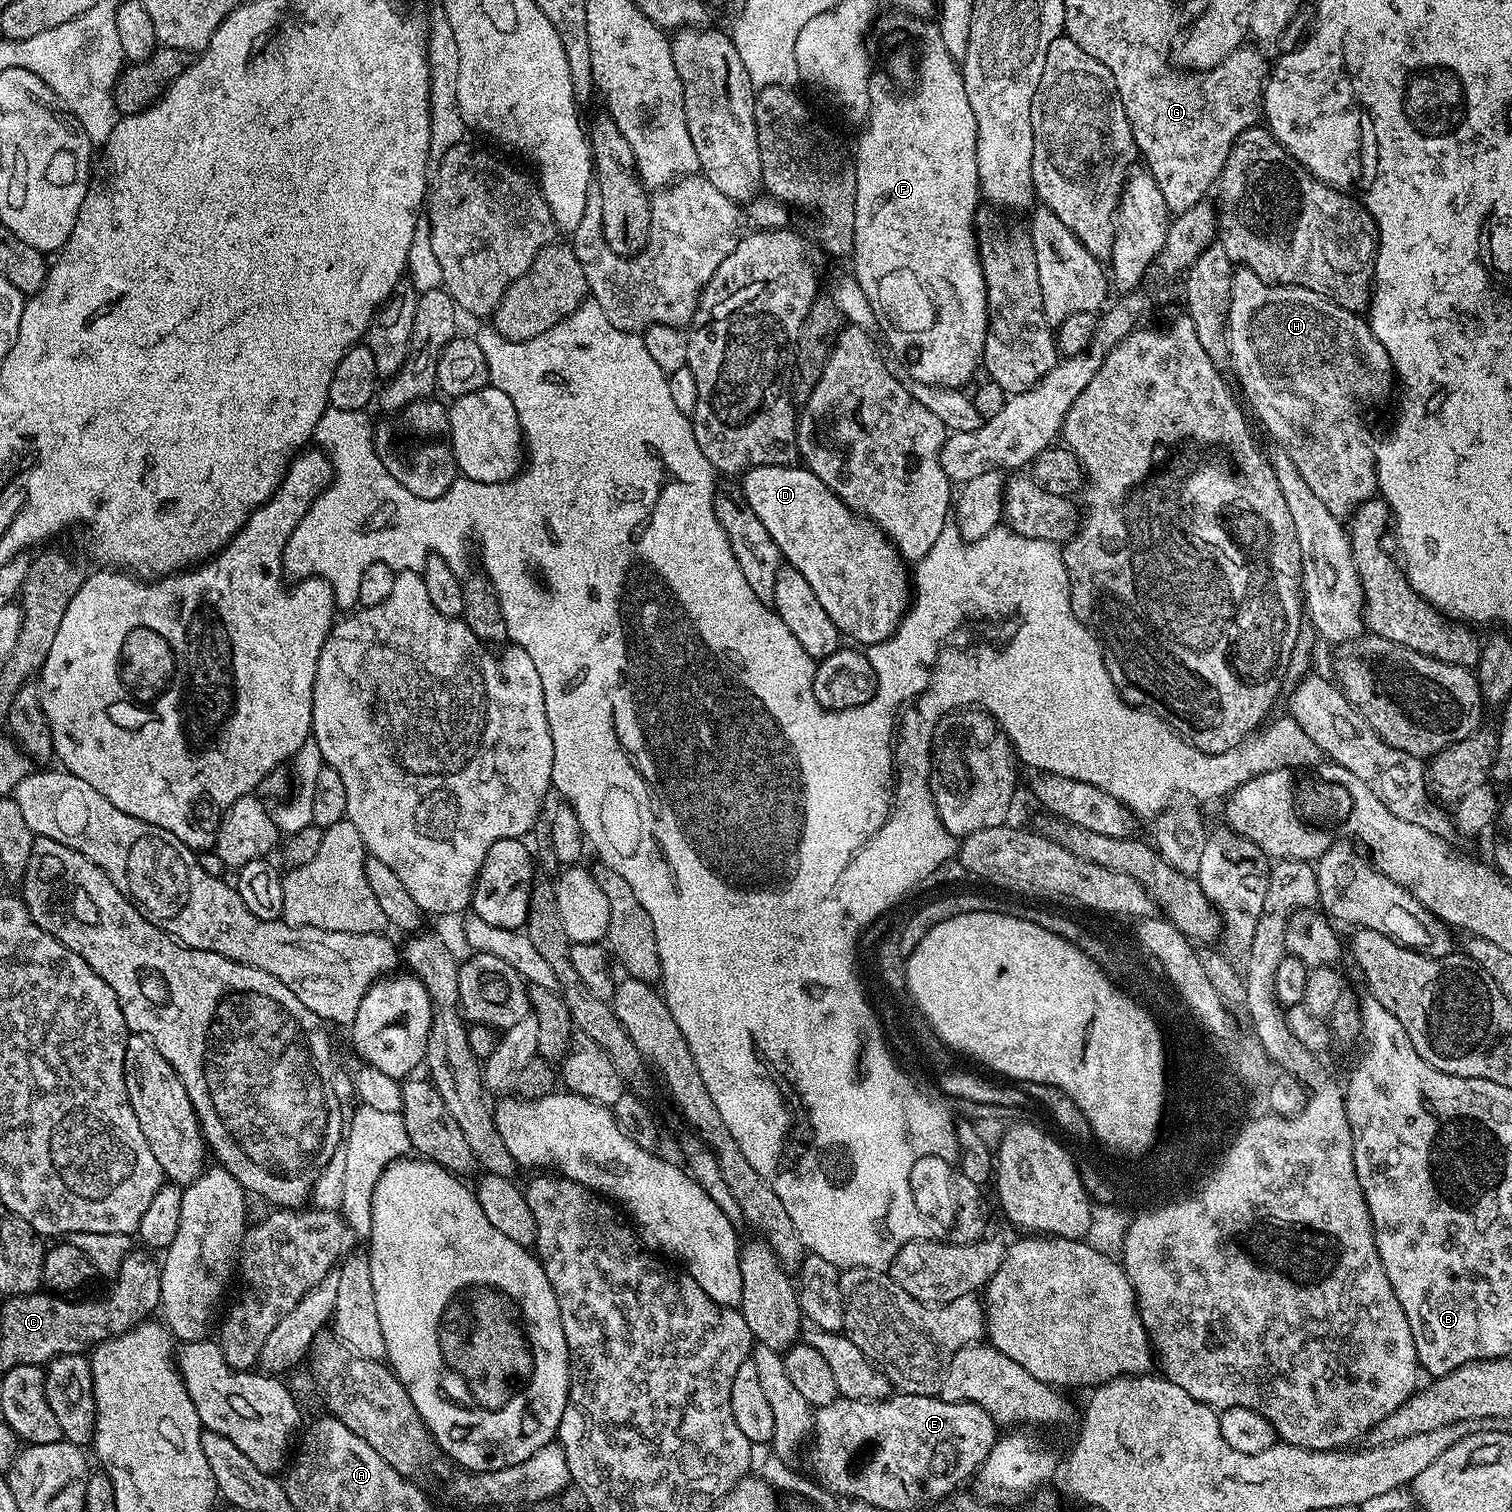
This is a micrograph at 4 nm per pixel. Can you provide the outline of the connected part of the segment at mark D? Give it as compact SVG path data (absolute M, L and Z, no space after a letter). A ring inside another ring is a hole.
M767 464L749 468L742 476L744 501L754 514L758 514L758 522L770 530L770 538L774 538L779 546L787 567L798 570L798 574L810 582L818 602L822 602L822 610L830 614L830 622L834 622L841 637L848 639L849 636L857 640L852 641L857 645L864 644L860 646L871 646L890 638L910 603L910 572L904 569L907 568L905 560L881 528L847 508L809 468L792 467L788 464Z

